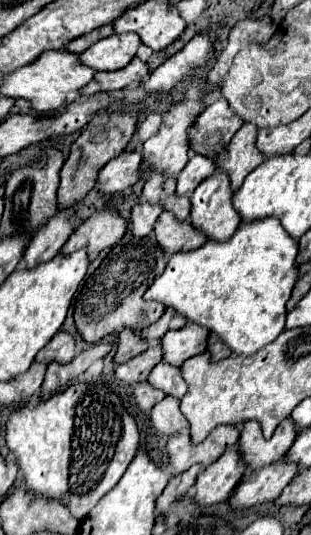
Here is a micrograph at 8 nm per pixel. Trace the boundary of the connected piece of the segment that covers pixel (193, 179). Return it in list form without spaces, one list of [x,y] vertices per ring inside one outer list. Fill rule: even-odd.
[[[192,154],[188,164],[184,166],[184,170],[178,174],[178,186],[176,186],[176,194],[182,196],[182,194],[192,194],[194,188],[206,180],[208,176],[214,174],[216,170],[216,158],[210,158],[210,156],[202,156],[202,154]]]

